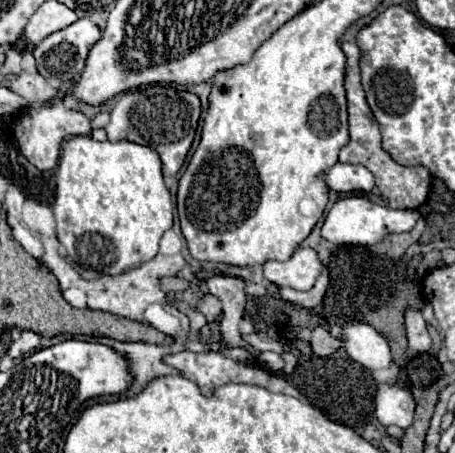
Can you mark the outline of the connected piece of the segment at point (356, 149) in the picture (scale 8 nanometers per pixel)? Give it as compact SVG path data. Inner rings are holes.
M342 42L342 52L346 54L346 98L348 98L348 130L350 130L350 142L340 150L340 162L348 162L348 164L362 164L366 166L374 178L376 178L376 186L380 188L382 196L388 200L390 208L418 208L426 202L428 192L430 192L430 172L424 166L400 166L396 164L380 146L380 130L378 124L366 104L364 98L364 90L360 86L360 68L358 68L358 58L360 58L360 50L356 44L352 42Z

